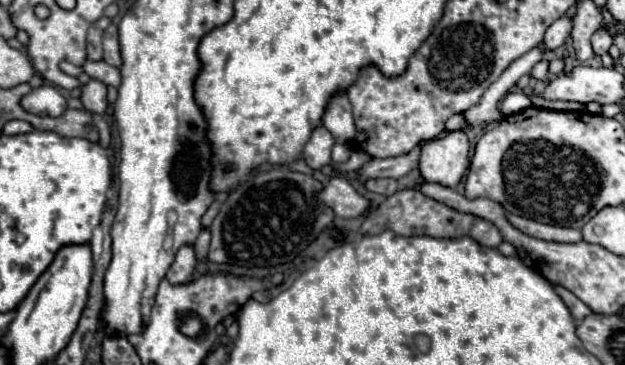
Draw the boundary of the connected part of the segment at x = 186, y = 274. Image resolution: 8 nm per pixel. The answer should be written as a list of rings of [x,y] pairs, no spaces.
[[[183,245],[183,247],[177,251],[175,261],[173,261],[173,265],[169,267],[169,271],[167,271],[165,277],[167,277],[171,283],[187,283],[187,281],[191,279],[191,275],[193,275],[195,263],[197,263],[197,259],[195,259],[195,249],[193,249],[193,245]]]

